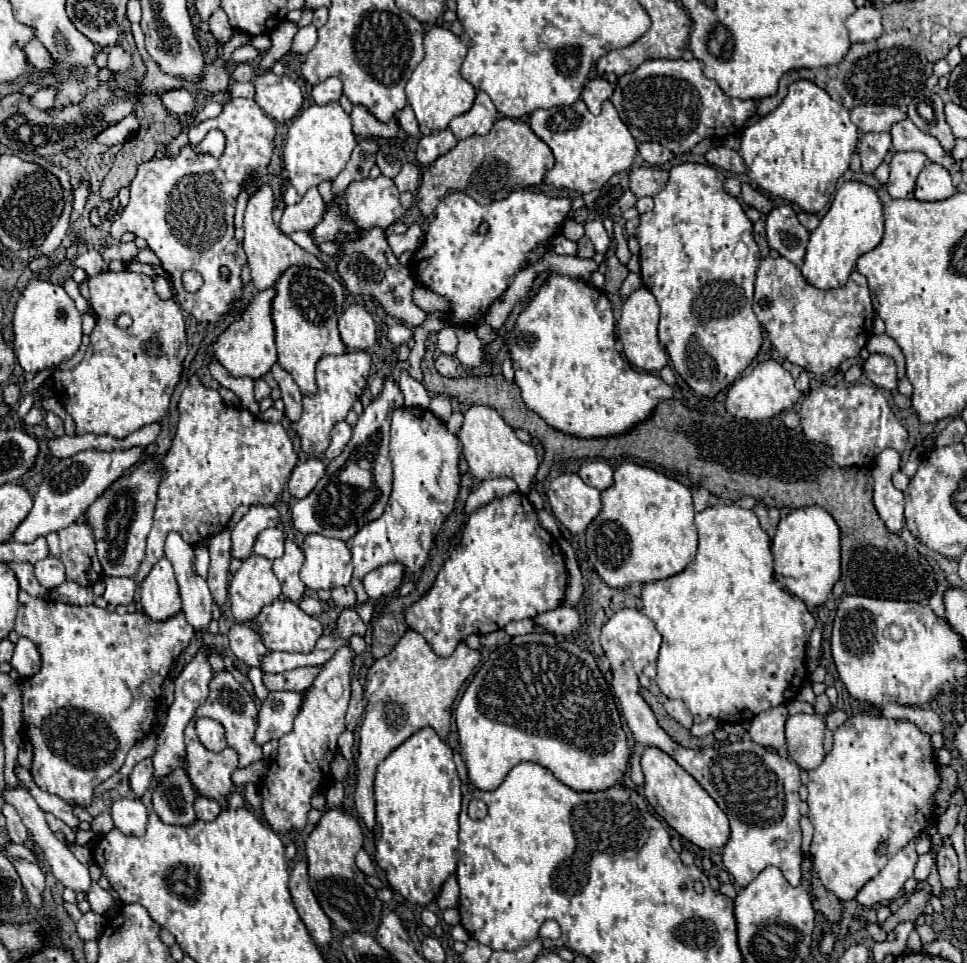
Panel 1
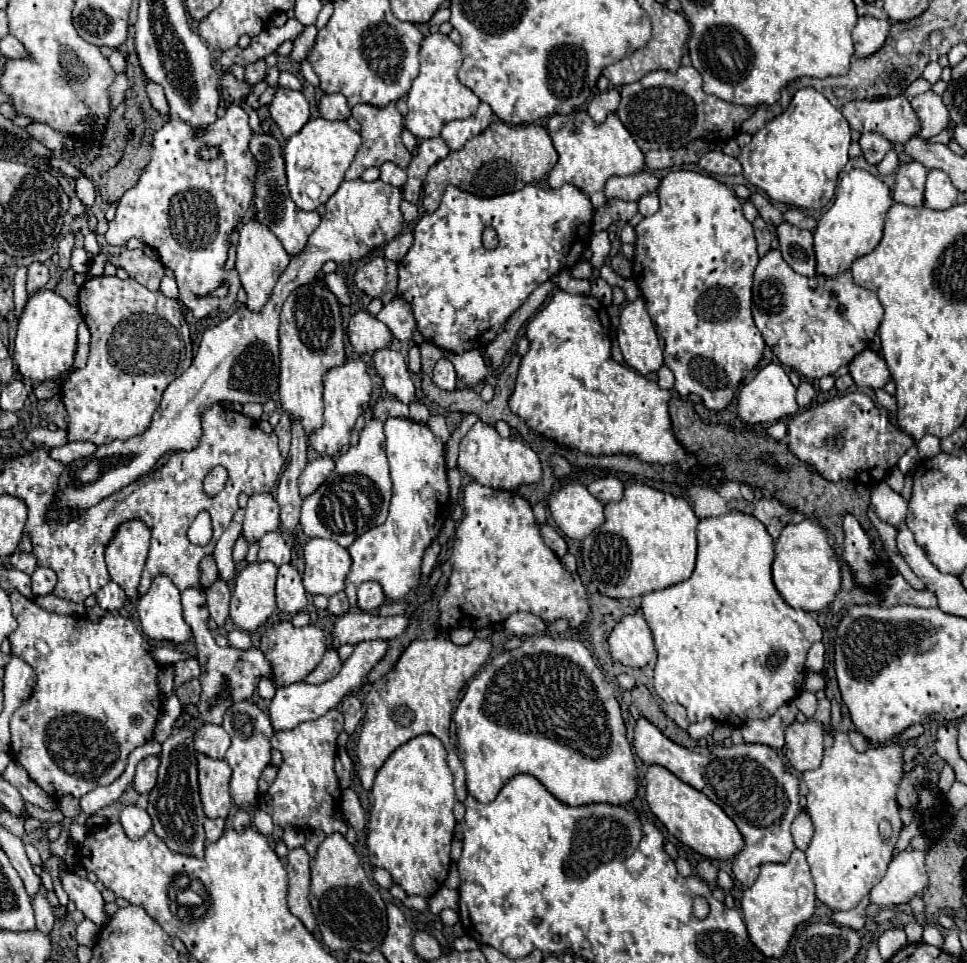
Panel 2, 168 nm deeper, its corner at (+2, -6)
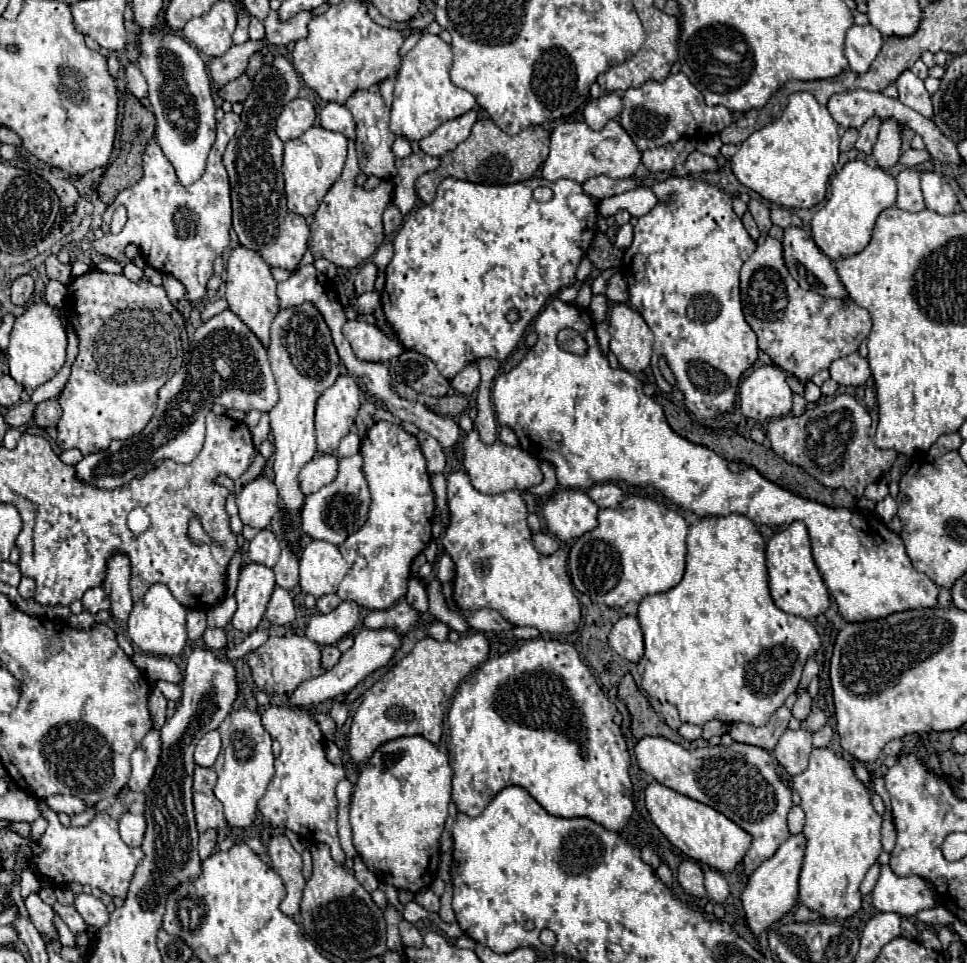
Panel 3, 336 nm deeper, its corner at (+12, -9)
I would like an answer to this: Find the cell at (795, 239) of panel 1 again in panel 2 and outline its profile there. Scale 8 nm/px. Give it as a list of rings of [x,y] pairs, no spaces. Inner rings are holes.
[[[780,223],[778,229],[780,251],[784,261],[800,275],[816,277],[816,255],[812,247],[812,233],[806,229],[798,229],[790,223]]]

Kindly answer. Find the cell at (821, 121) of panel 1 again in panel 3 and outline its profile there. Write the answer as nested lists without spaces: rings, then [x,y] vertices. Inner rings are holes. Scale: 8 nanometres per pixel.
[[[794,92],[788,100],[790,102],[778,120],[756,130],[748,140],[742,142],[740,150],[730,158],[730,166],[738,182],[758,192],[762,198],[786,208],[812,208],[824,200],[828,178],[838,164],[838,124],[830,116],[828,108],[808,92]]]

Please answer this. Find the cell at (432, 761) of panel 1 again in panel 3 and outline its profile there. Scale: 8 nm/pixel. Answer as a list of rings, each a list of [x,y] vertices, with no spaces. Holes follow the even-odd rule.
[[[404,736],[382,744],[374,756],[362,768],[352,802],[350,802],[350,824],[352,824],[352,842],[356,852],[362,856],[368,870],[384,884],[392,884],[398,890],[422,892],[430,888],[438,872],[440,860],[440,834],[448,816],[450,804],[450,782],[452,768],[446,754],[442,754],[432,742],[422,736]]]

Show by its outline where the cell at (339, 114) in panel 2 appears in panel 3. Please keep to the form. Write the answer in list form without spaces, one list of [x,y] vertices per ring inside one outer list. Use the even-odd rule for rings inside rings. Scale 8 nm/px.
[[[328,102],[322,110],[320,110],[320,124],[326,130],[334,130],[334,132],[342,132],[348,138],[354,138],[354,120],[350,116],[350,110],[342,104],[336,102]]]

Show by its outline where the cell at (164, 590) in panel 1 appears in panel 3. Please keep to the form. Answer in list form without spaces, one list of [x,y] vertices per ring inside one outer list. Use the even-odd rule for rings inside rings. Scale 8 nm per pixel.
[[[154,584],[148,588],[144,598],[134,604],[128,618],[128,636],[144,652],[152,652],[156,656],[176,656],[188,642],[186,608],[170,594],[164,584]]]

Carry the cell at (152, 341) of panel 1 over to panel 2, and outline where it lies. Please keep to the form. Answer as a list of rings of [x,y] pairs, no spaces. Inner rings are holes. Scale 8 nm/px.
[[[100,275],[90,277],[80,287],[78,309],[92,333],[92,341],[86,367],[70,373],[60,387],[60,397],[68,411],[68,441],[90,441],[100,447],[114,439],[130,439],[144,433],[152,423],[164,389],[192,363],[192,341],[180,301],[166,297],[162,291],[150,291],[132,277],[122,281],[116,275]]]

